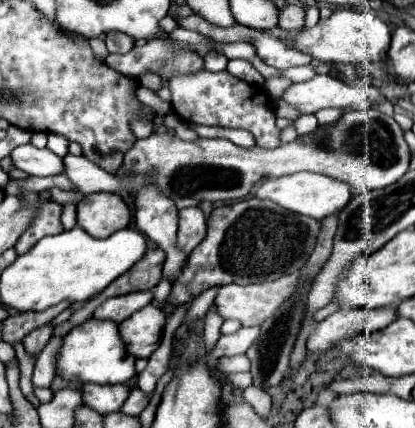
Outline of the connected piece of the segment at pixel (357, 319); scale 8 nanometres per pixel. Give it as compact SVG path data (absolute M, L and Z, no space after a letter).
M396 306L392 308L374 308L374 310L336 310L326 320L318 322L316 332L308 338L308 350L324 352L340 344L348 336L358 332L376 332L388 326L396 318Z

